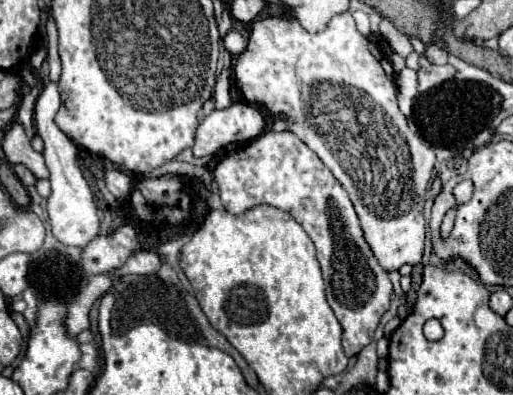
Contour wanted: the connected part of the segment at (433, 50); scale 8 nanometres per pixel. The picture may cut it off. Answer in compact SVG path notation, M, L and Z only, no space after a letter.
M431 41L431 43L425 43L425 57L427 57L431 63L435 63L435 65L445 65L449 53L447 53L447 49L445 49L443 45Z

